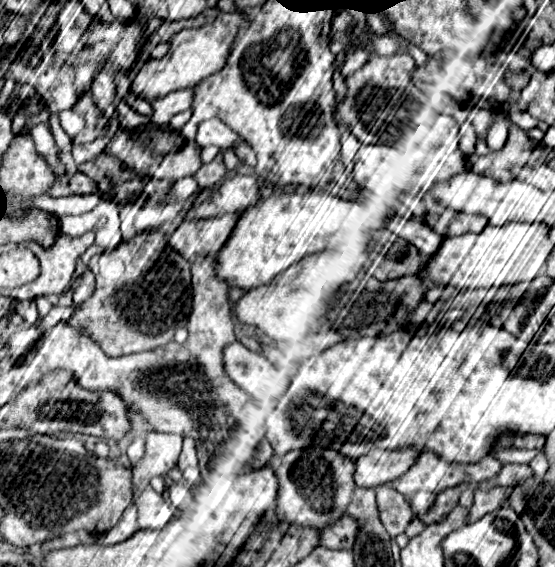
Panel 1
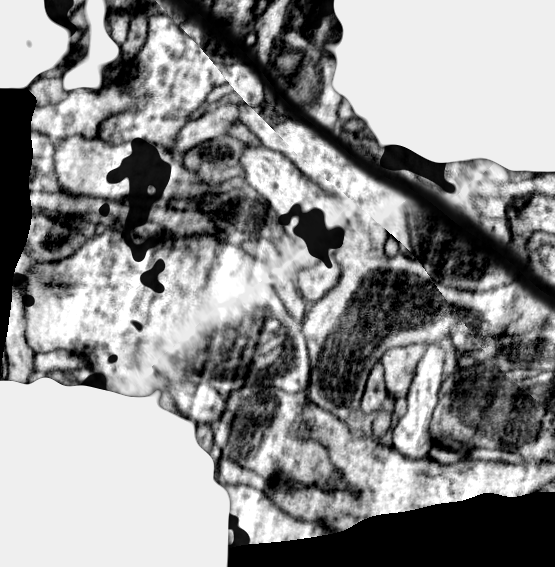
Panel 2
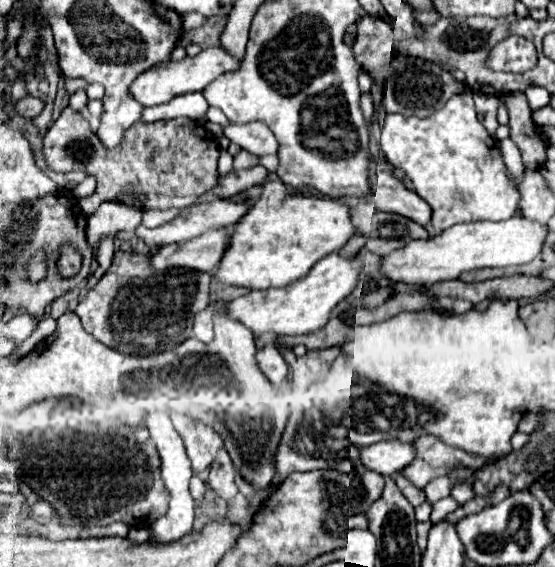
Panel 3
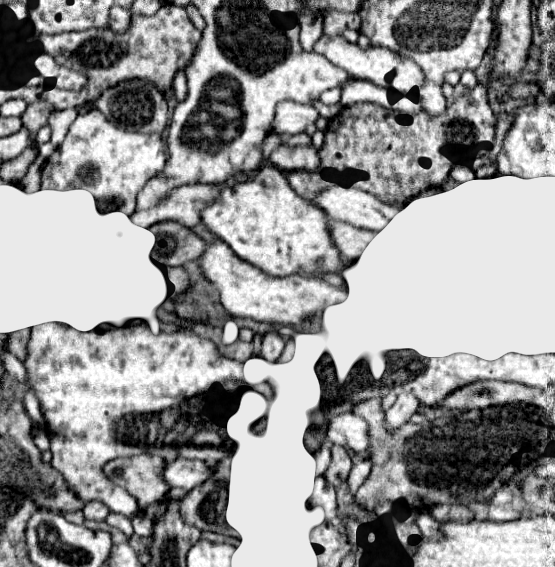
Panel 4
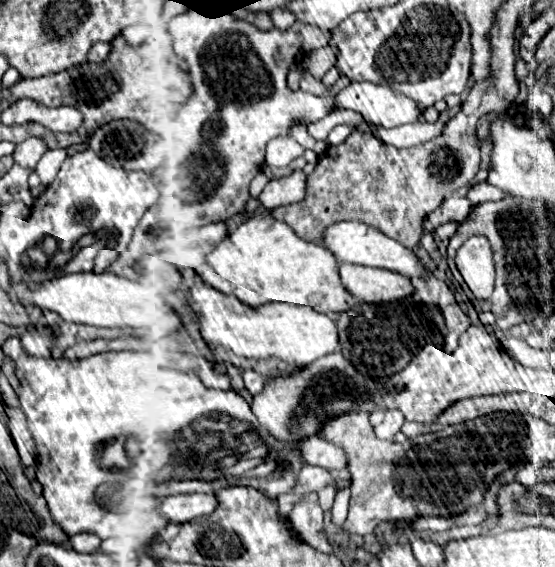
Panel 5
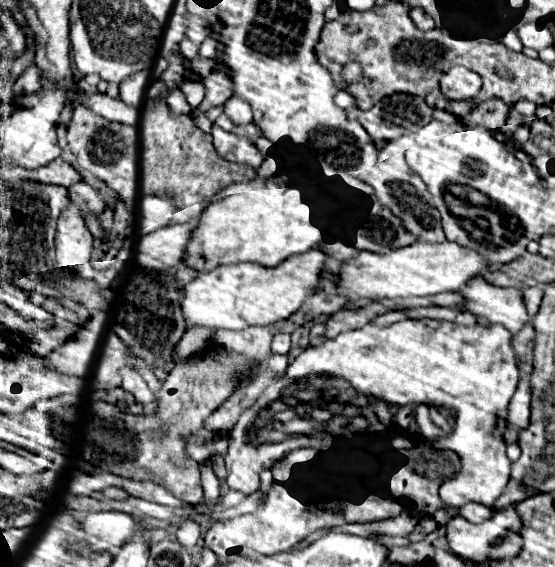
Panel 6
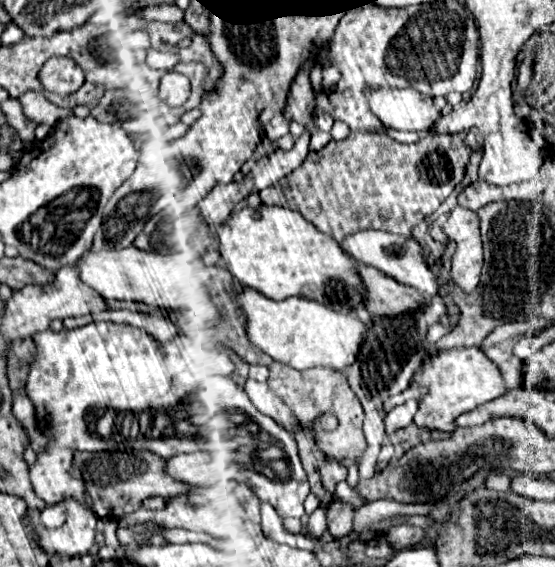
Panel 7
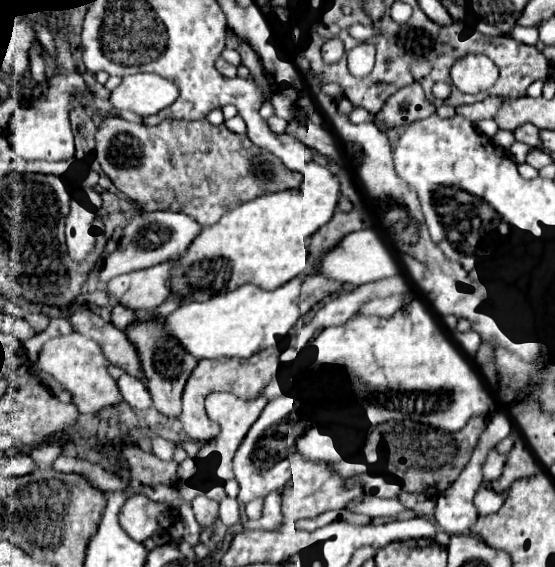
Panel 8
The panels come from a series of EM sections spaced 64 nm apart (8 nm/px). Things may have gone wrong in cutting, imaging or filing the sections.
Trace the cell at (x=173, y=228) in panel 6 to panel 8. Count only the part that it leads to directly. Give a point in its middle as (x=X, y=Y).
(x=146, y=290)

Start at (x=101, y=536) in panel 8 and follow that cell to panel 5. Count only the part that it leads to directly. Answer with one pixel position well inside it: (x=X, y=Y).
(x=428, y=556)

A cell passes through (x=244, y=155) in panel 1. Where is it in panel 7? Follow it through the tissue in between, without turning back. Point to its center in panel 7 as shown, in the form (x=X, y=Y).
(x=278, y=128)

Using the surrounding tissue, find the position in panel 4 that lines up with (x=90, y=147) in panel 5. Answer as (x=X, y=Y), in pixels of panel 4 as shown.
(x=100, y=109)

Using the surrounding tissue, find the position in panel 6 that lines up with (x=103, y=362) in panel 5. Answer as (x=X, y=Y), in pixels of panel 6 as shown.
(x=437, y=329)

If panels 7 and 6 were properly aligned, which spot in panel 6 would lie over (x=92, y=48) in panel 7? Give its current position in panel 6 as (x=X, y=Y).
(x=432, y=55)

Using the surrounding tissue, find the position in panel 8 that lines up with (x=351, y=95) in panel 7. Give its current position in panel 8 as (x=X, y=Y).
(x=203, y=82)

